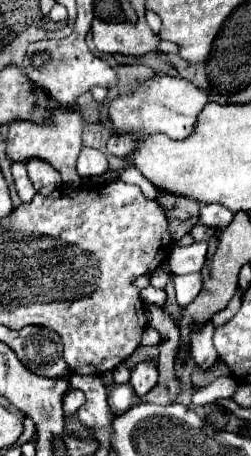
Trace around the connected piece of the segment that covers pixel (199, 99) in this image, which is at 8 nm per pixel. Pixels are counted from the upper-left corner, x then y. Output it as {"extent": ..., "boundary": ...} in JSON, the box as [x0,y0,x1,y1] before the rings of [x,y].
{"extent":[107,75,209,139],"boundary":[[[159,75],[141,83],[133,93],[117,97],[109,105],[107,113],[113,121],[113,131],[119,135],[133,135],[137,139],[139,137],[145,139],[147,135],[163,133],[173,139],[185,139],[189,137],[189,133],[193,133],[197,115],[207,103],[209,103],[207,93],[195,87],[191,81],[181,79],[181,77]]]}

